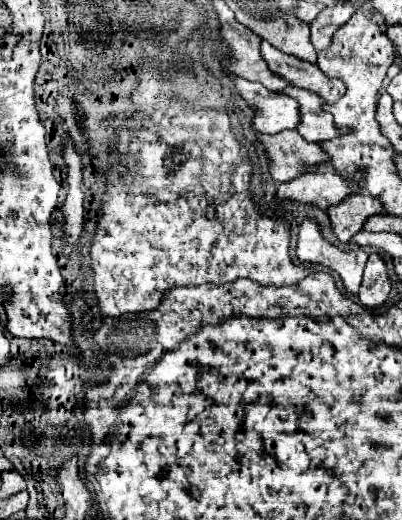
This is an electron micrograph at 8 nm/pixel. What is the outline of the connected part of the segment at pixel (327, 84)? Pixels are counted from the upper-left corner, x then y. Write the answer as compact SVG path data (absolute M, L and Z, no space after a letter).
M262 41L260 51L264 61L268 63L268 69L276 73L282 81L294 87L308 89L326 101L336 101L340 99L340 95L344 95L344 83L340 83L338 79L326 77L316 63L306 63L292 55L286 55L274 49L268 41Z

